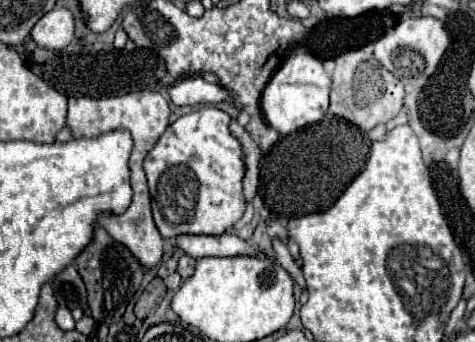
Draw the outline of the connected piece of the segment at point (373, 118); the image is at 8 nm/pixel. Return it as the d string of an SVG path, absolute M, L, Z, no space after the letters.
M370 48L350 50L336 58L336 68L332 72L332 92L330 92L330 112L360 126L362 130L370 130L376 124L386 124L392 120L404 104L404 84L384 70L380 62L376 62Z

